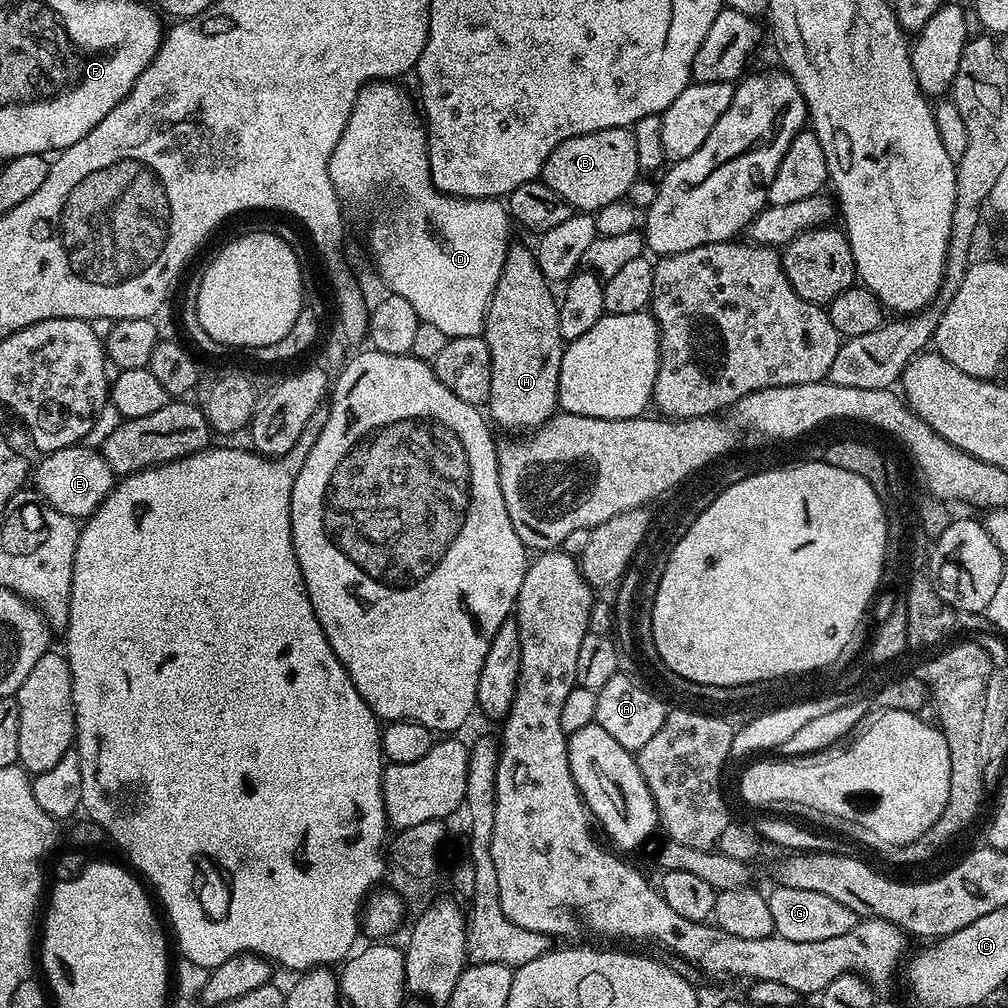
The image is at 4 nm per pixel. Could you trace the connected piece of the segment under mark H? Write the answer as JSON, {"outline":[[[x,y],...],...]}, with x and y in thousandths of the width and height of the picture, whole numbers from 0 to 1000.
{"outline":[[[509,241],[484,301],[478,330],[486,345],[486,395],[482,409],[504,431],[523,431],[553,412],[556,364],[562,340],[555,333],[555,301],[527,245]]]}

